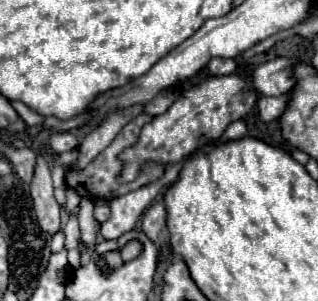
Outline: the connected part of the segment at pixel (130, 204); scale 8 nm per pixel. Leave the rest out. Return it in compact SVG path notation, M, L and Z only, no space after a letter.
M181 160L181 162L177 162L177 164L169 164L169 166L165 168L165 176L163 176L161 180L157 180L157 182L153 182L153 184L149 184L149 186L143 186L143 188L139 188L139 190L133 190L133 192L125 194L125 196L113 198L113 200L109 202L109 206L111 206L111 216L101 224L101 230L99 230L101 236L103 236L105 240L117 240L121 234L133 230L135 224L137 224L137 220L143 216L143 212L145 212L147 206L151 204L151 200L159 194L159 190L161 190L165 184L169 184L171 180L173 180L173 182L177 180L177 176L179 176L183 164L185 164L185 160Z

